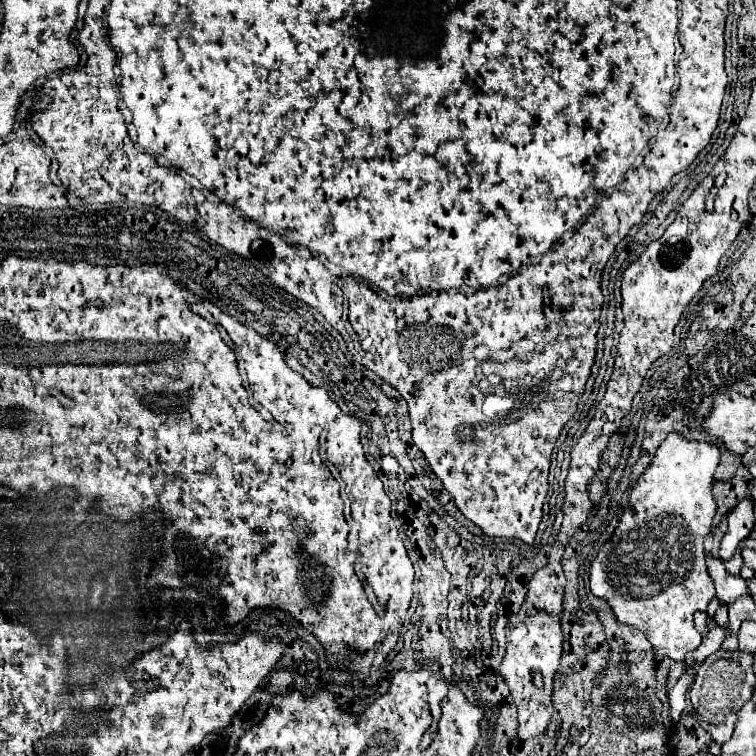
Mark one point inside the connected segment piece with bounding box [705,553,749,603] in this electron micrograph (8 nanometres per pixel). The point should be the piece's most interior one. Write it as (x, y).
(729, 587)

